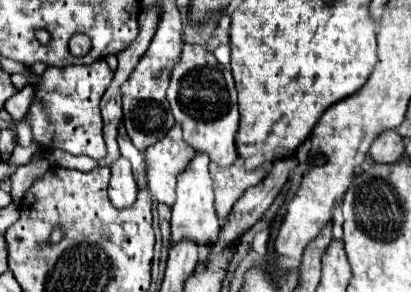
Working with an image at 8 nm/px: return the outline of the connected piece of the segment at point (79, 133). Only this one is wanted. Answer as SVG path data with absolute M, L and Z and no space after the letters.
M105 60L93 62L89 66L65 66L47 68L41 82L35 88L35 98L29 108L29 124L33 128L33 140L43 148L61 148L69 154L83 154L93 160L101 160L107 154L103 146L103 122L99 102L109 82L113 80L113 70Z

